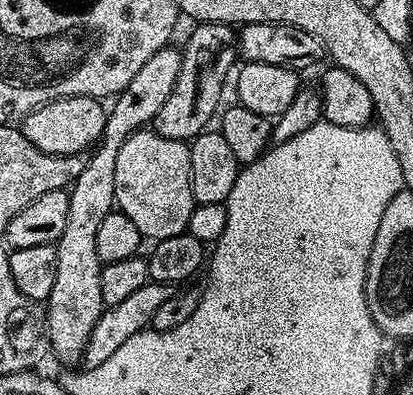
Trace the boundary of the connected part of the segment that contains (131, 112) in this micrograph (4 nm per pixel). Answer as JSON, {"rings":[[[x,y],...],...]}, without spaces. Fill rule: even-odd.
{"rings":[[[174,45],[161,47],[145,65],[137,71],[137,76],[125,84],[120,94],[114,95],[107,110],[107,119],[103,134],[90,151],[85,169],[81,176],[71,183],[67,199],[69,216],[65,219],[65,232],[61,232],[58,242],[54,243],[57,252],[57,276],[53,276],[53,292],[49,292],[45,303],[47,320],[47,340],[53,354],[63,362],[80,361],[93,332],[93,324],[103,315],[101,300],[101,272],[104,263],[97,256],[97,228],[105,216],[116,209],[115,204],[115,161],[121,144],[137,130],[154,123],[161,104],[169,100],[173,84],[177,84],[177,72],[181,72],[181,53]],[[115,102],[115,103],[114,103]]]}

